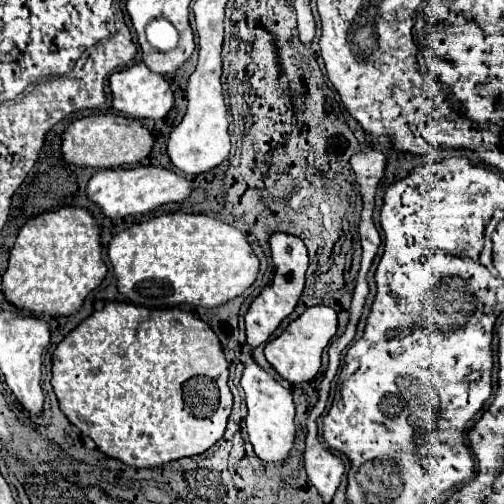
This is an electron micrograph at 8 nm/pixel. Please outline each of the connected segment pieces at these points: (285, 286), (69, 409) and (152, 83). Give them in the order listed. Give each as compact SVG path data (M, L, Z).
M271 233L269 235L269 247L271 247L271 259L275 265L273 281L255 297L251 303L247 315L245 315L245 327L247 327L247 343L251 347L261 345L271 337L271 333L279 327L279 323L295 309L303 285L305 285L305 269L309 265L307 259L307 247L305 243L289 233Z
M111 301L107 303L101 311L95 311L93 315L89 315L85 321L81 321L55 349L53 353L53 391L59 399L59 407L61 411L67 415L67 419L85 435L91 437L95 441L95 445L99 447L101 453L105 453L107 457L113 457L125 465L131 467L159 467L165 465L169 461L181 459L181 457L193 457L199 453L205 453L209 447L213 447L225 433L227 427L227 419L233 407L233 395L227 387L227 377L229 377L229 365L225 361L221 343L217 339L217 335L213 333L213 329L203 323L199 317L195 317L189 311L183 311L179 307L173 309L157 309L151 311L147 307L137 307L125 301Z
M143 63L131 65L109 77L109 89L113 99L113 109L129 119L163 119L173 107L173 91L163 75L149 71Z

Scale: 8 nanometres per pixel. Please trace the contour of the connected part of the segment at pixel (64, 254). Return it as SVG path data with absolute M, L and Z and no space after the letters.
M63 207L29 219L17 235L9 255L7 271L3 273L3 295L21 311L47 317L75 315L83 299L95 289L107 267L101 259L99 227L91 213L81 207Z

